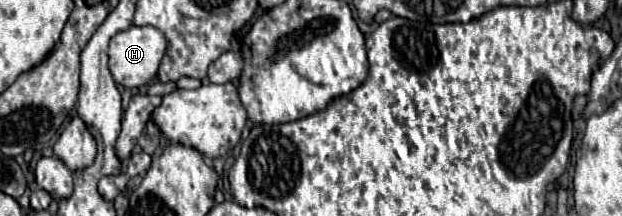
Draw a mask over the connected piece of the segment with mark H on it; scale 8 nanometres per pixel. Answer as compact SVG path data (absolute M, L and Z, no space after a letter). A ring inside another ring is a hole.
M130 26L124 32L118 32L110 38L108 56L110 56L110 72L114 80L126 88L138 88L148 84L160 66L160 60L166 52L166 38L154 26Z

